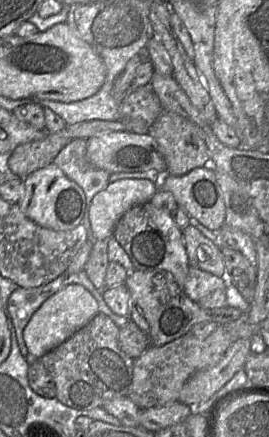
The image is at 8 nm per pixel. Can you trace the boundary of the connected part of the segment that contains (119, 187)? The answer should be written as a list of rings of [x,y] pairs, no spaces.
[[[122,179],[109,183],[103,190],[94,195],[89,208],[93,243],[96,240],[112,237],[115,225],[124,212],[134,205],[150,201],[158,188],[158,185],[148,179]]]

